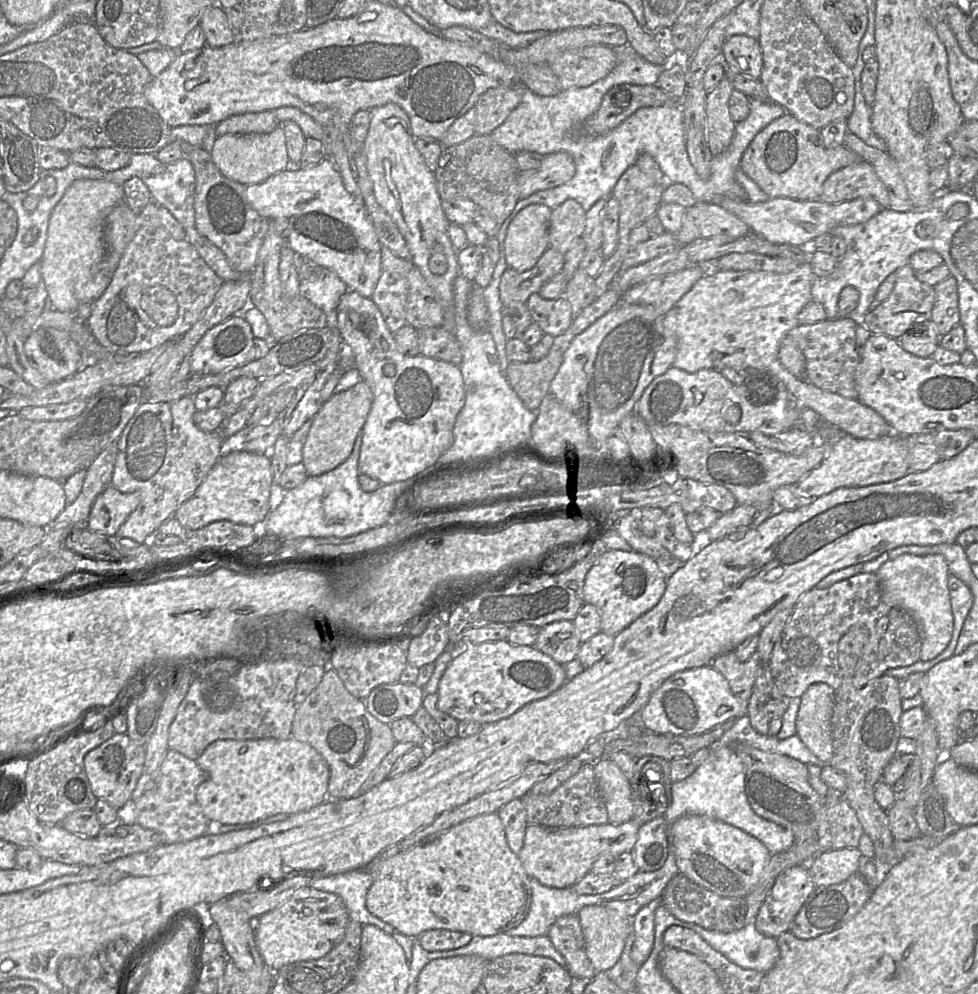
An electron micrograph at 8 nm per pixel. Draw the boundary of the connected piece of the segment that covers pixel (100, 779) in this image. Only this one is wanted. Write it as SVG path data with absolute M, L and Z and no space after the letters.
M115 733L104 743L88 752L84 758L86 775L93 794L115 809L122 808L131 799L144 773L145 746L136 743L127 733Z

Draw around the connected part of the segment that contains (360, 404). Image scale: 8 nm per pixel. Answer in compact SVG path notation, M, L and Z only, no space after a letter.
M365 381L354 387L333 393L313 417L302 450L302 463L308 476L318 476L329 472L343 463L351 454L355 439L362 430L371 410L373 394Z

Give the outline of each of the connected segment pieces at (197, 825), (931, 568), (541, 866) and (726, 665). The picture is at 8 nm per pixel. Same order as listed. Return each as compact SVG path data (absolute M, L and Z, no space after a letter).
M169 749L160 765L157 779L147 775L145 789L135 803L136 824L159 833L163 844L186 842L204 835L210 820L196 799L196 790L206 779L207 772L195 760Z
M902 554L883 563L876 572L882 599L890 606L909 612L917 621L922 636L922 661L937 657L952 639L954 616L948 588L949 575L948 563L940 554Z
M628 821L620 825L595 825L585 828L547 828L528 825L523 847L518 855L526 873L551 888L569 888L590 872L596 859L603 854L618 857L630 853L638 838L640 826Z
M729 651L715 657L710 664L727 679L737 698L749 701L760 663L761 658L757 651L746 661L740 661L734 651Z

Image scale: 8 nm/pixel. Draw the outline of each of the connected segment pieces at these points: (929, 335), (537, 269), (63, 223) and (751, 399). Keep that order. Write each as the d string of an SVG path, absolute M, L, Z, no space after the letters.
M925 320L913 324L898 340L906 352L927 358L939 346L940 336L932 320Z
M549 246L530 270L517 272L507 268L499 284L501 302L504 306L514 301L525 303L552 277L561 273L563 265L564 255Z
M78 179L54 207L40 264L41 282L56 311L75 314L81 304L93 303L108 287L111 272L106 268L104 226L109 212L121 202L122 185L106 179Z
M671 366L644 390L636 413L649 424L680 424L708 433L752 433L775 435L799 424L801 408L786 386L768 370L748 368L742 385L734 385L719 370L688 373Z

